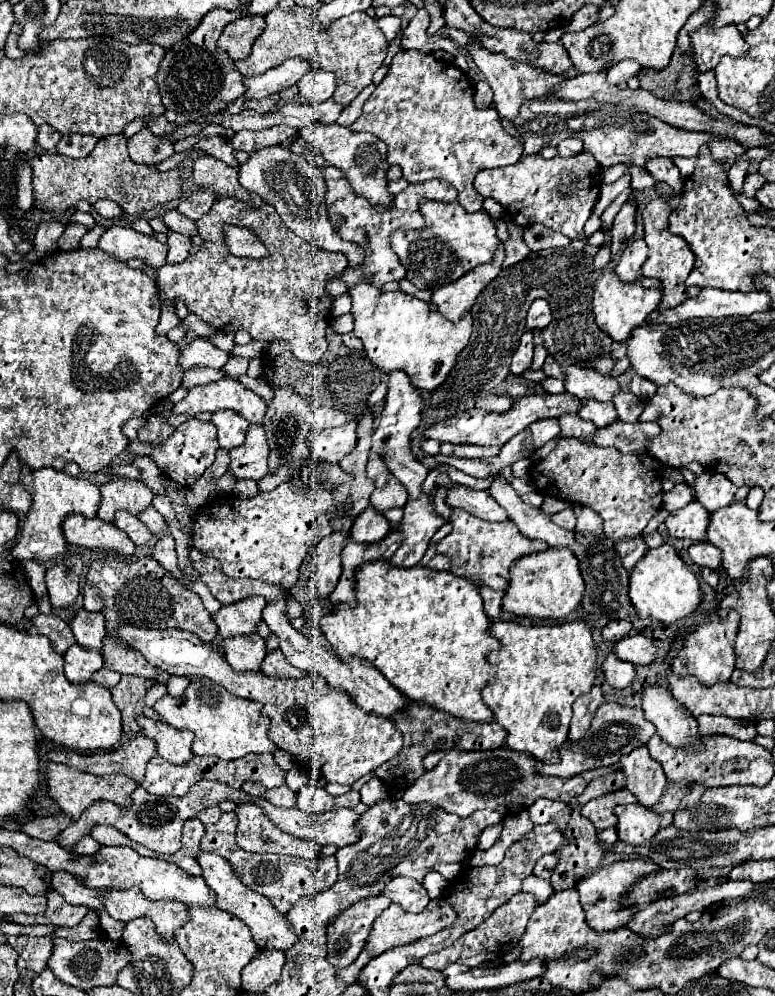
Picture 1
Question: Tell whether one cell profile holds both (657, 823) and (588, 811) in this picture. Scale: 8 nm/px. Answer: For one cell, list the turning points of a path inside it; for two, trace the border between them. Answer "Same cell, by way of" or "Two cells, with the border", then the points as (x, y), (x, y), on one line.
Two cells, with the border (616, 827), (618, 824), (618, 818), (615, 814), (615, 808), (620, 805), (628, 806), (631, 804), (638, 803)

